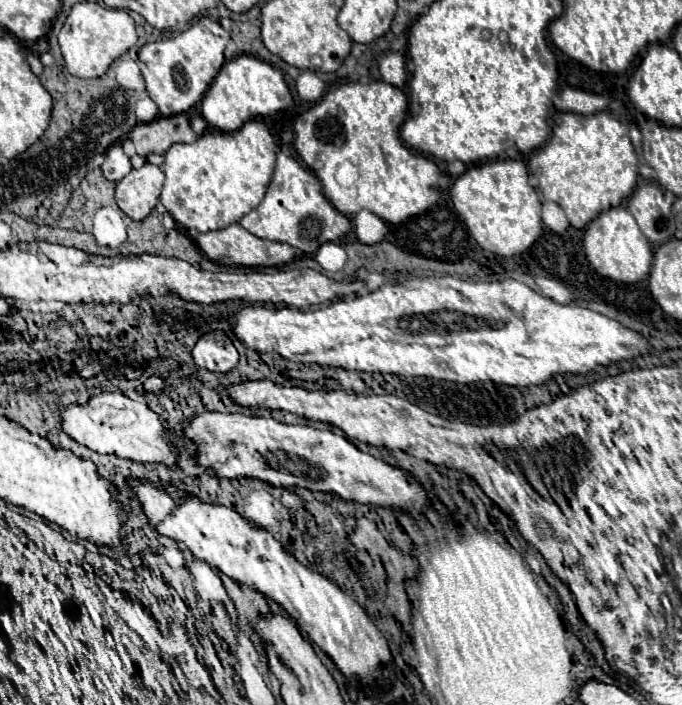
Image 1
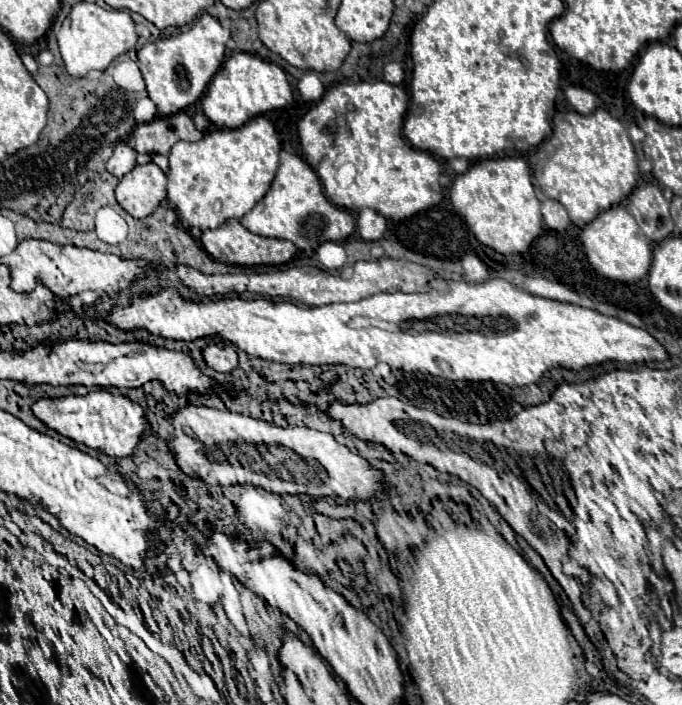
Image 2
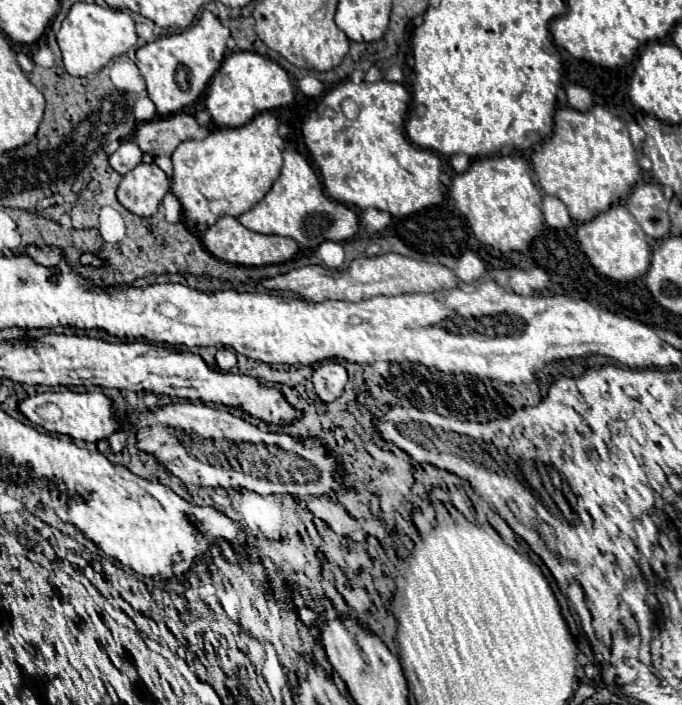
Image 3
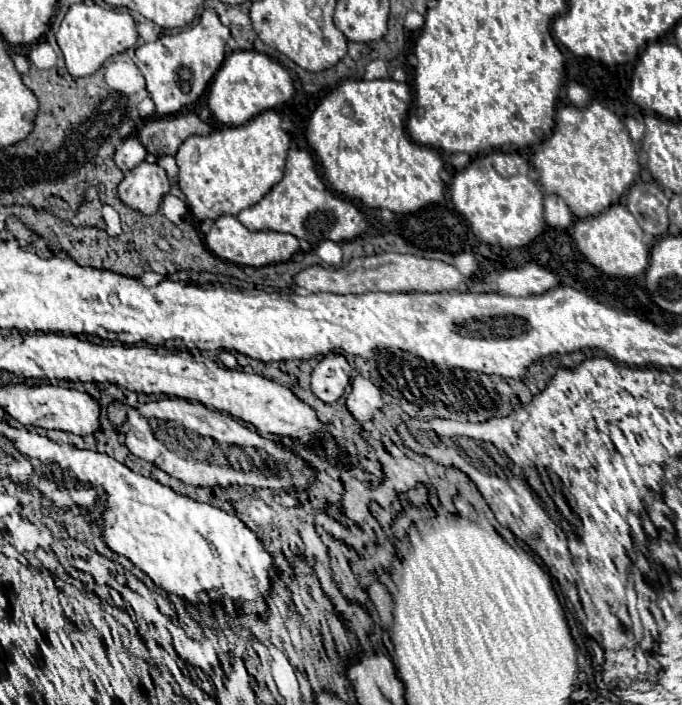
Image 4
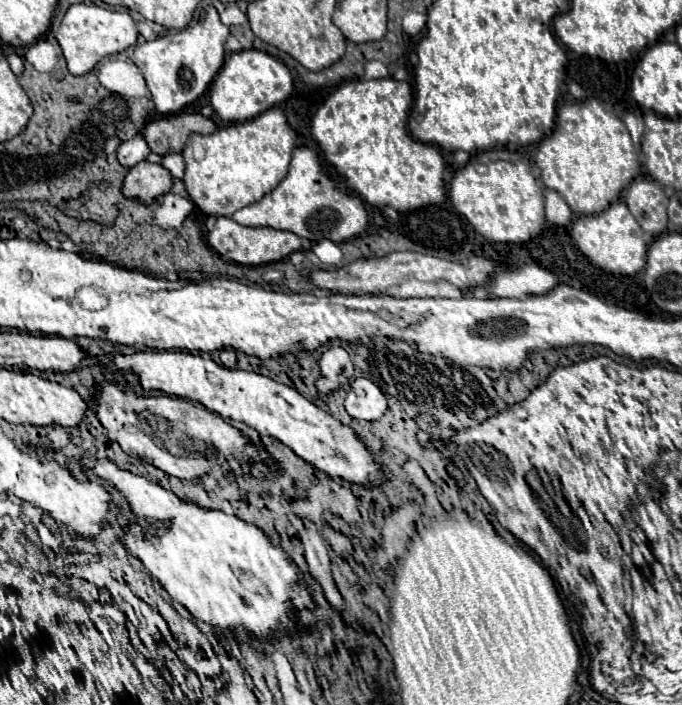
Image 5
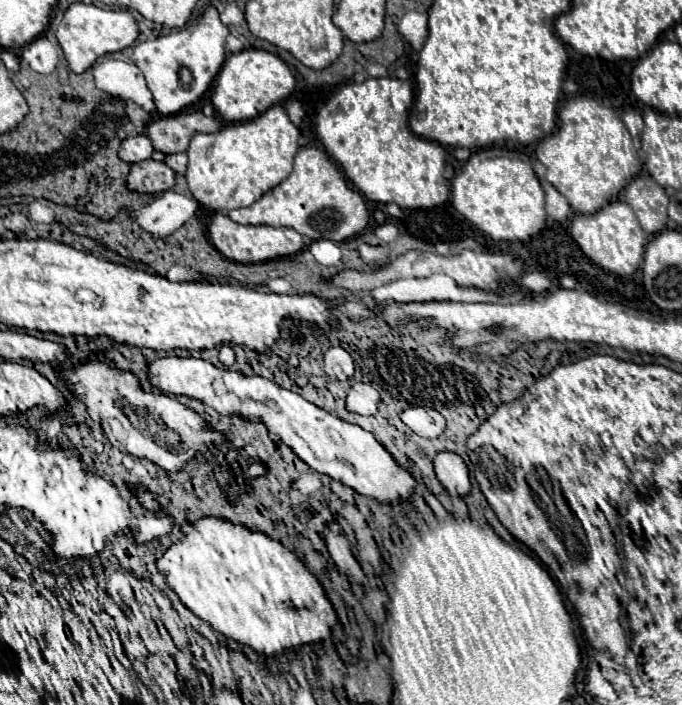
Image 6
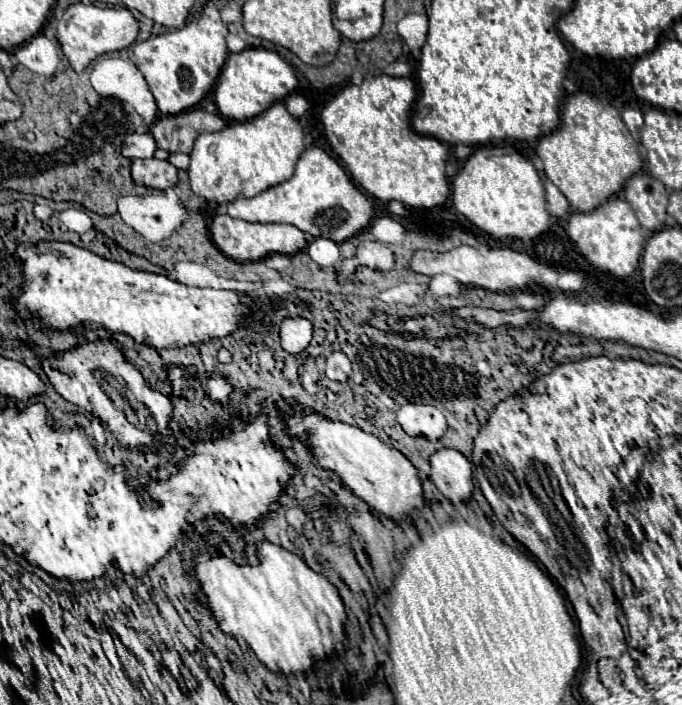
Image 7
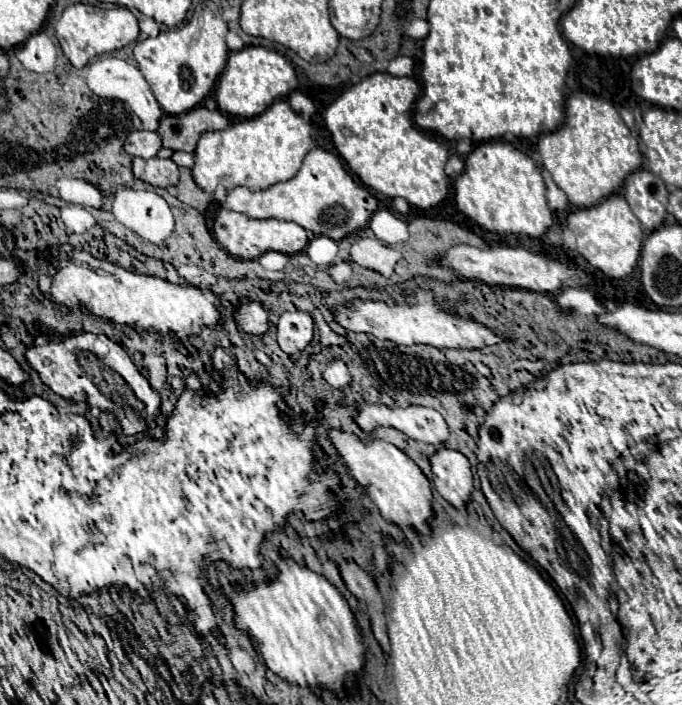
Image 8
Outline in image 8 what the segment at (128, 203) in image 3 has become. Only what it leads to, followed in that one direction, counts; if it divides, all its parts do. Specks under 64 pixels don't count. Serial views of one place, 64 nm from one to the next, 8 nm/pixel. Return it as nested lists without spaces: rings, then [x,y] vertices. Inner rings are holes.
[[[134,158],[134,176],[152,186],[168,188],[178,184],[178,166],[172,158]]]

